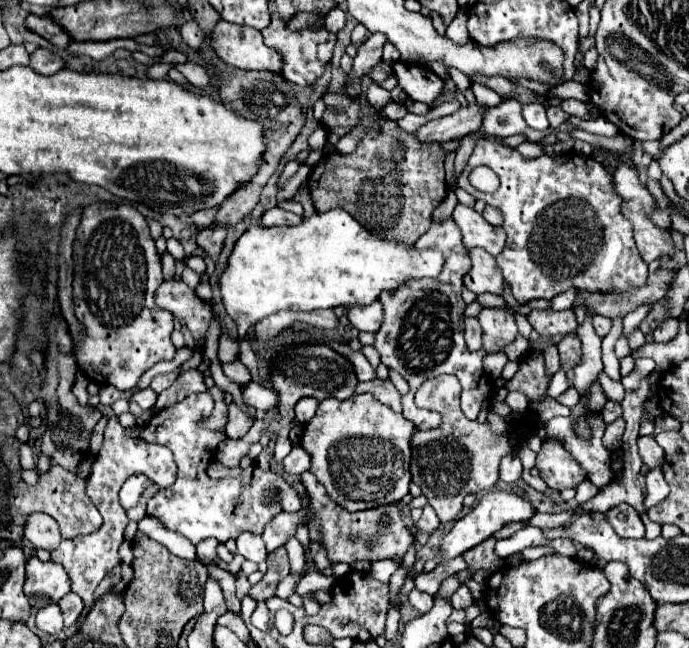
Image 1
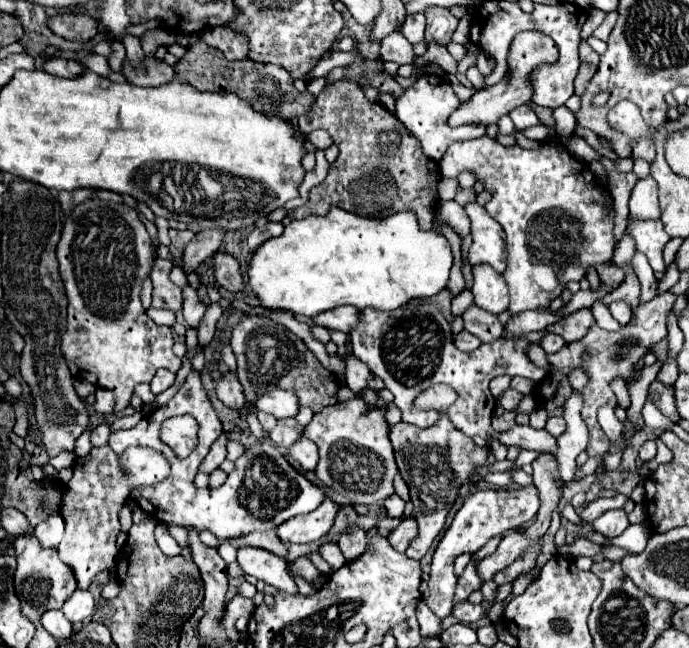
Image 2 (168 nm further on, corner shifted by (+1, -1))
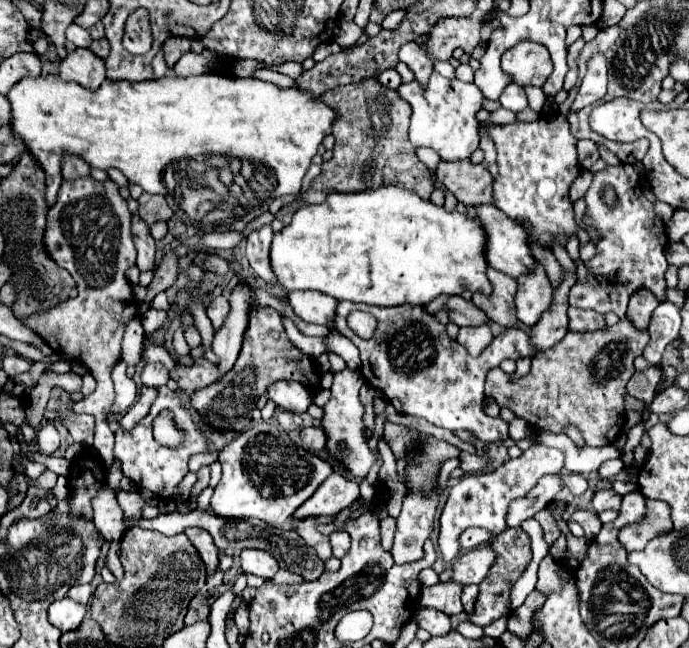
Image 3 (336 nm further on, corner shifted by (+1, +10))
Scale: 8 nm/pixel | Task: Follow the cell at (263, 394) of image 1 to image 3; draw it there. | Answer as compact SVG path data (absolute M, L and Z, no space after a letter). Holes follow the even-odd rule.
M276 381L276 385L268 387L268 397L276 403L276 407L292 413L304 413L312 403L310 391L298 381Z

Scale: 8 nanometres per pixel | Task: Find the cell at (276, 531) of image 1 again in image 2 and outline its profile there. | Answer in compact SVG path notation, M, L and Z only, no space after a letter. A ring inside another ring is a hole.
M326 498L314 512L294 516L286 524L282 524L282 528L276 528L278 536L284 544L314 542L314 540L322 538L324 534L328 534L338 510L340 510L340 504Z

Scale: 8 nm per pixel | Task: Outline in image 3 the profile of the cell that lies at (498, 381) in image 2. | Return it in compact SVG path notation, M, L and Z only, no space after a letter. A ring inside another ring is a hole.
M622 317L616 325L604 327L598 331L590 333L566 333L566 337L556 343L550 349L544 349L532 359L532 369L526 377L522 377L516 383L510 383L508 375L500 369L494 367L490 369L486 377L486 397L492 397L500 407L510 407L514 415L526 419L532 427L532 431L564 431L568 423L576 425L584 439L586 445L590 447L602 447L614 443L614 439L622 433L624 425L624 393L626 393L626 383L634 375L634 359L642 355L650 335L648 331L642 333Z

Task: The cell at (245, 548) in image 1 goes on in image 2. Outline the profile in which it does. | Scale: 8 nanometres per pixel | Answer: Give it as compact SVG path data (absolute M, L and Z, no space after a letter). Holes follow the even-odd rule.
M240 548L238 564L244 574L250 574L282 592L298 592L294 580L286 572L286 562L262 548Z

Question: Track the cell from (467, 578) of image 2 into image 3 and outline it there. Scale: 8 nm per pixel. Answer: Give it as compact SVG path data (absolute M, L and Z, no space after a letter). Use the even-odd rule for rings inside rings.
M454 581L422 587L420 605L434 607L438 611L444 611L446 615L456 615L464 611L460 603L460 593L462 593L462 585L454 585Z

